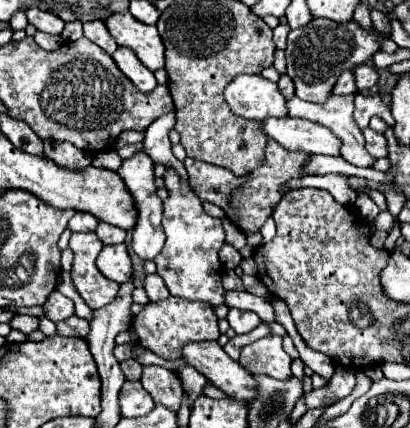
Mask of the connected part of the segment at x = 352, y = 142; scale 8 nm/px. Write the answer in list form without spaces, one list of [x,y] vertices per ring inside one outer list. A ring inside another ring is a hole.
[[[353,94],[351,96],[331,96],[325,104],[305,102],[301,98],[287,100],[287,110],[291,118],[307,118],[311,122],[327,126],[341,140],[341,156],[355,166],[371,166],[371,158],[365,150],[365,138],[353,120]]]

